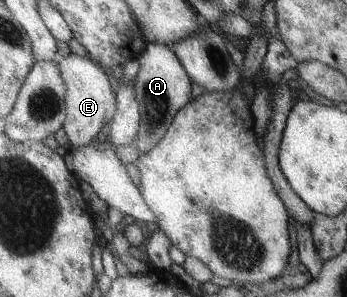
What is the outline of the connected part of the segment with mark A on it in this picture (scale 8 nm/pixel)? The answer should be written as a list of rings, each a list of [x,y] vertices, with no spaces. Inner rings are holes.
[[[149,43],[137,61],[139,70],[136,76],[136,96],[140,105],[142,124],[132,145],[138,149],[141,157],[165,137],[176,115],[192,100],[193,81],[179,56],[165,44]]]

